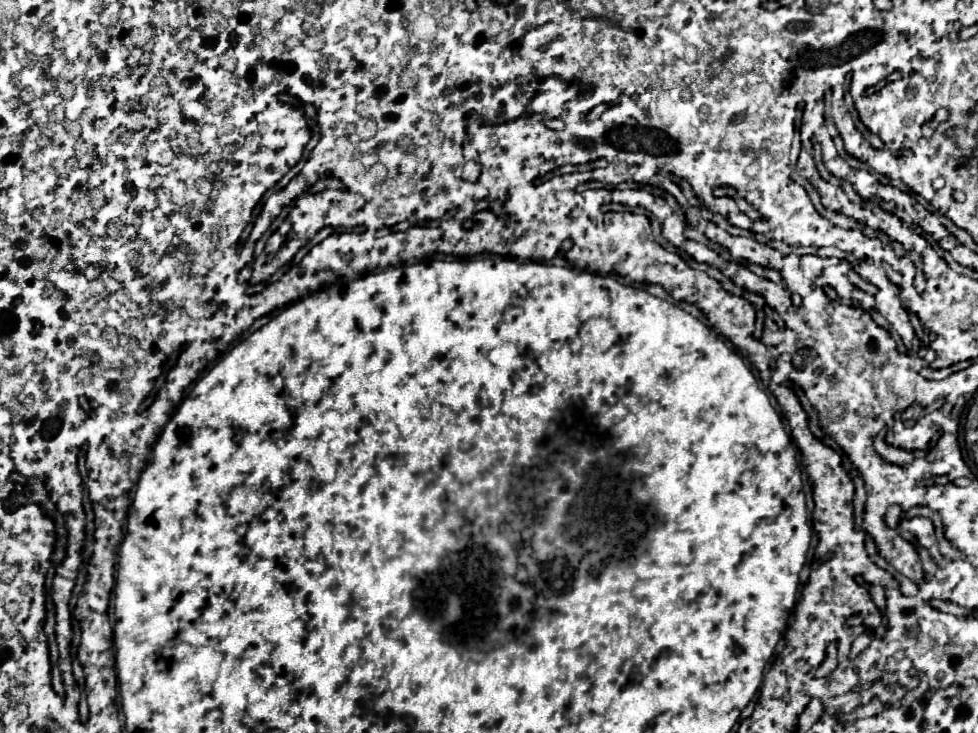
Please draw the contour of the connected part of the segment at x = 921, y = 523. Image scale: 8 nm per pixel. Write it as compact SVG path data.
M921 516L911 519L903 518L903 530L914 533L918 544L927 549L936 544L934 525L929 518Z

